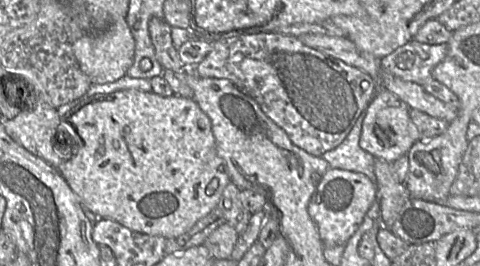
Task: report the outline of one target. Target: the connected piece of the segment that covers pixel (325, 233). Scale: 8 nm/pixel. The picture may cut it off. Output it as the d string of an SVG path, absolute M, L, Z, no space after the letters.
M330 167L319 180L307 208L317 226L324 247L346 244L363 222L376 198L376 184L367 176Z

